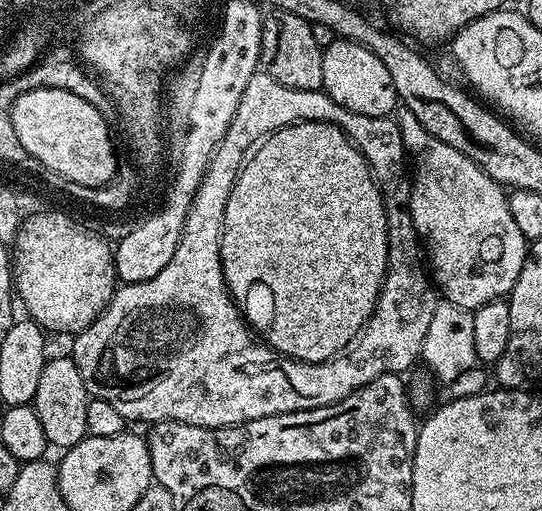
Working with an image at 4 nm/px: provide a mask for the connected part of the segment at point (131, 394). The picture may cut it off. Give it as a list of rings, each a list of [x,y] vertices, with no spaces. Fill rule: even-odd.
[[[263,72],[253,74],[250,84],[246,84],[246,90],[242,92],[242,98],[238,100],[238,106],[234,112],[234,116],[230,120],[230,126],[226,128],[222,140],[216,145],[216,150],[212,154],[208,170],[205,172],[202,184],[192,201],[190,212],[184,217],[184,231],[180,234],[180,243],[174,252],[174,256],[170,256],[170,264],[166,264],[166,268],[162,268],[162,272],[158,272],[158,276],[154,276],[150,280],[146,280],[145,282],[129,282],[121,285],[113,293],[108,305],[104,307],[103,314],[97,316],[86,329],[81,330],[79,334],[75,335],[73,342],[76,343],[73,344],[72,350],[70,350],[70,356],[78,364],[78,372],[82,372],[82,380],[86,384],[89,395],[92,398],[104,398],[110,404],[114,404],[114,408],[118,408],[118,412],[122,412],[122,416],[126,420],[137,418],[140,422],[148,422],[147,424],[185,422],[186,424],[194,424],[195,426],[240,426],[243,422],[258,420],[266,416],[289,414],[290,412],[298,412],[299,410],[313,410],[319,406],[329,406],[335,402],[341,402],[343,398],[350,396],[354,391],[359,390],[360,387],[374,381],[380,374],[403,375],[405,373],[404,370],[409,369],[408,371],[411,371],[413,369],[411,366],[415,362],[418,362],[424,349],[426,328],[430,328],[430,319],[434,317],[434,308],[438,301],[438,290],[434,285],[433,279],[430,277],[429,267],[426,265],[426,251],[422,245],[420,234],[412,225],[411,208],[409,206],[410,166],[408,162],[407,164],[404,163],[404,158],[406,160],[406,151],[402,142],[402,133],[399,132],[399,126],[396,123],[395,117],[379,118],[378,116],[362,116],[358,112],[350,112],[346,108],[339,106],[329,94],[324,93],[323,89],[299,90],[298,88],[286,88],[282,84],[278,84],[278,80],[274,80],[269,74]],[[296,122],[329,122],[337,126],[356,145],[362,152],[364,159],[367,160],[368,166],[372,169],[372,177],[375,178],[376,185],[380,188],[380,194],[384,197],[386,220],[388,221],[388,274],[384,278],[384,283],[380,289],[380,298],[376,301],[374,312],[368,317],[368,323],[364,325],[364,329],[360,331],[350,349],[347,352],[337,354],[335,358],[332,358],[328,362],[300,362],[296,358],[288,358],[285,354],[279,354],[271,346],[257,340],[248,323],[244,321],[244,316],[240,313],[240,307],[232,301],[232,293],[229,292],[228,285],[224,282],[224,269],[222,268],[222,260],[220,259],[220,232],[224,224],[226,200],[230,196],[233,184],[236,183],[236,177],[240,174],[241,166],[244,165],[250,151],[257,143],[267,138],[269,134],[272,134],[276,130],[293,126]]]

